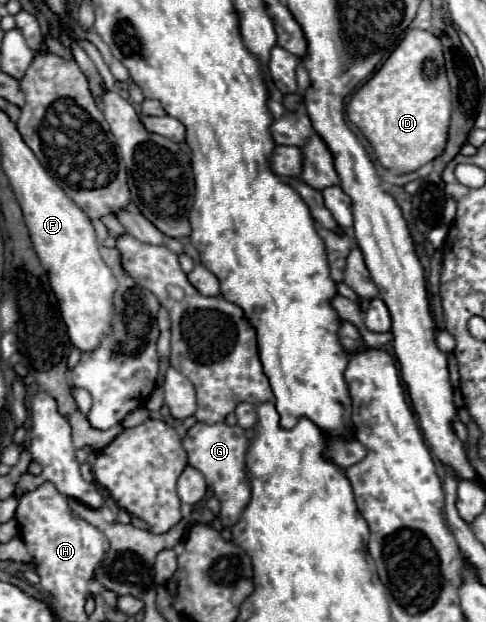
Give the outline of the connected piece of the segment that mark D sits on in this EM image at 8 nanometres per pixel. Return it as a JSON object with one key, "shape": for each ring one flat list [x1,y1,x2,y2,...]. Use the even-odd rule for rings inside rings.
{"shape":[[410,29,386,63,352,95,346,115,368,139,376,159,386,169,412,173,444,151,450,109,440,39,428,31]]}

